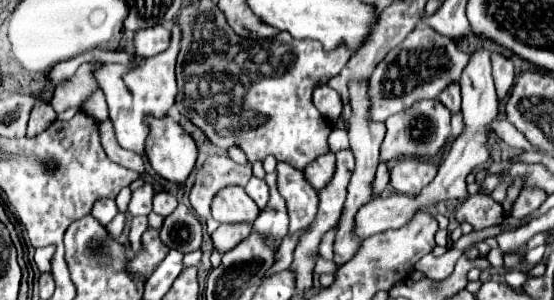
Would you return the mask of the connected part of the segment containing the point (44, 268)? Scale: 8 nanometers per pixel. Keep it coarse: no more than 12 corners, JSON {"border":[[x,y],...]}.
{"border":[[55,247],[35,251],[35,261],[41,273],[51,273],[51,257]]}

